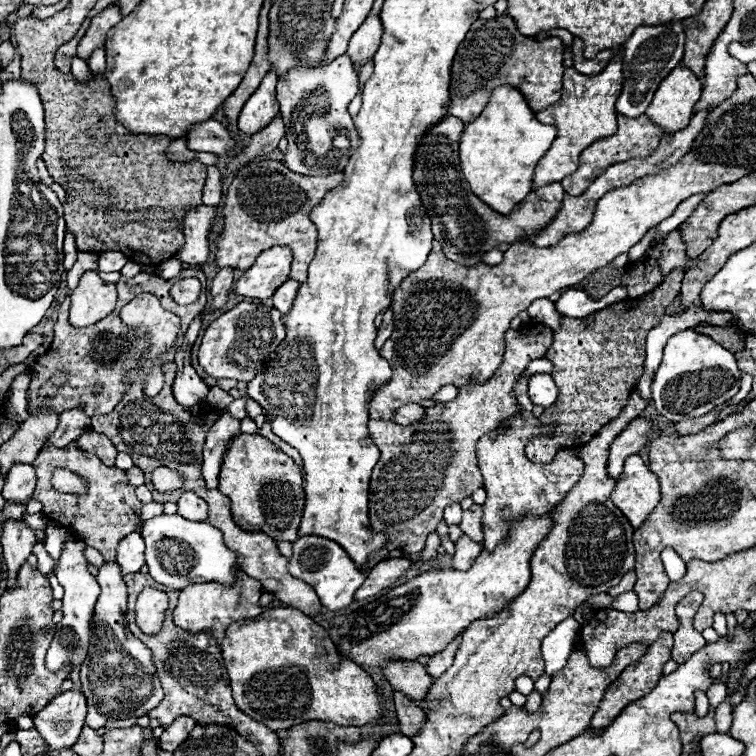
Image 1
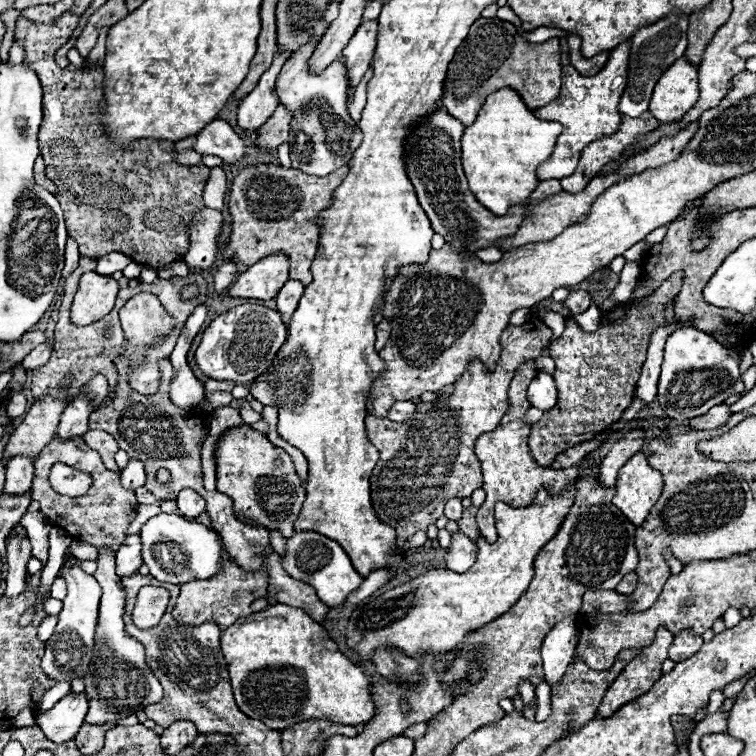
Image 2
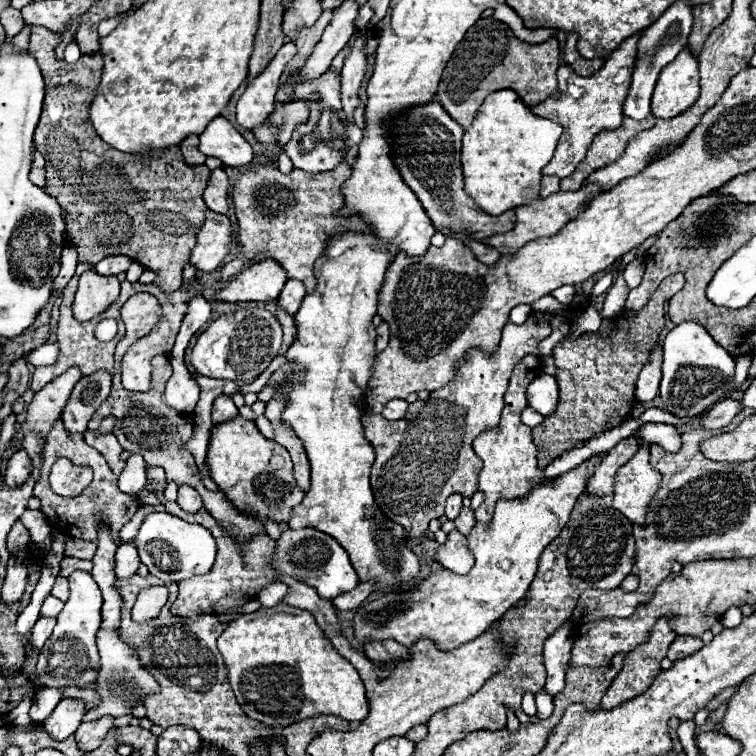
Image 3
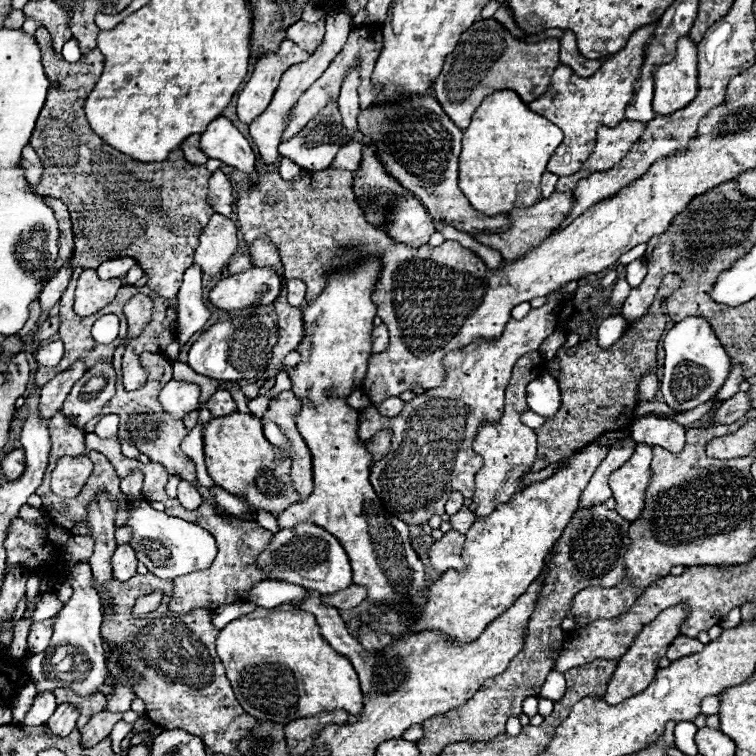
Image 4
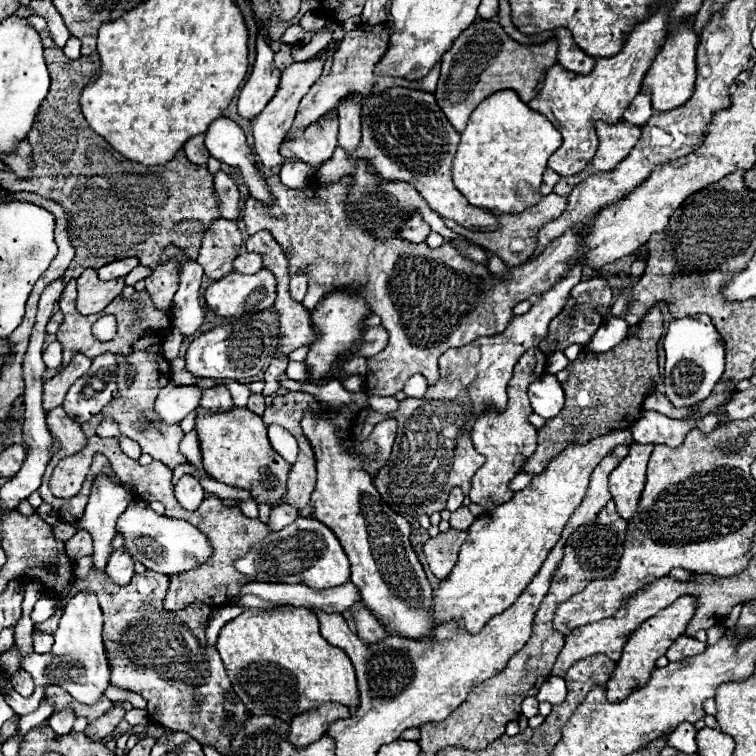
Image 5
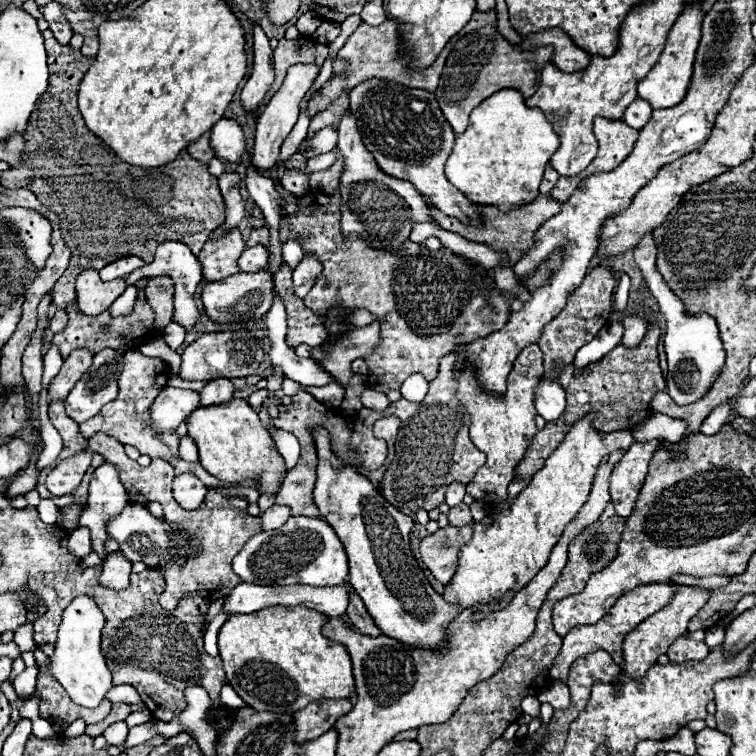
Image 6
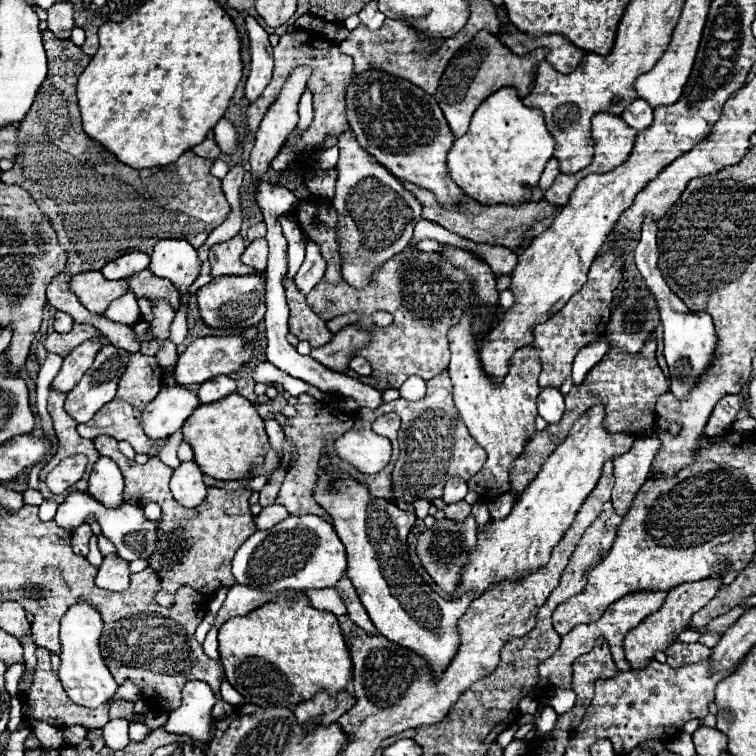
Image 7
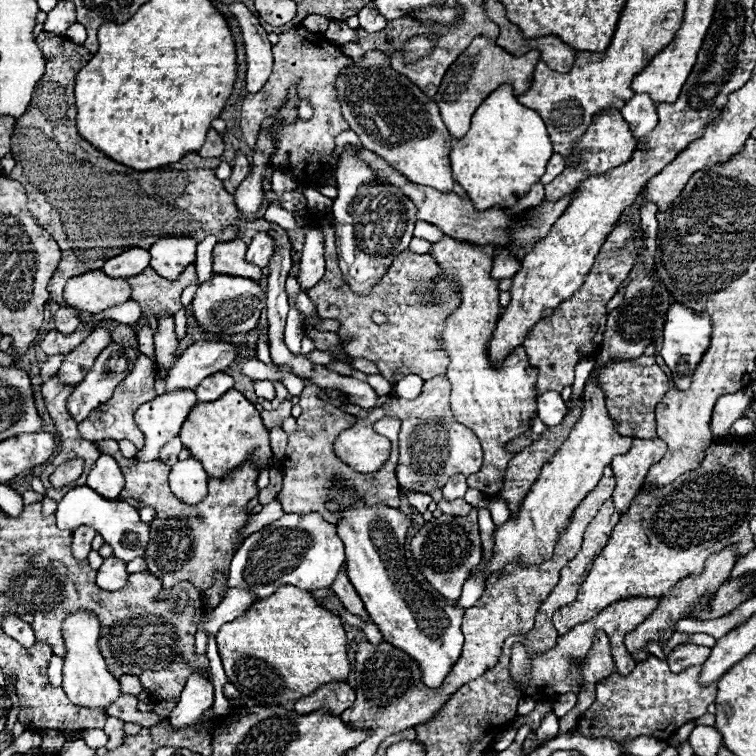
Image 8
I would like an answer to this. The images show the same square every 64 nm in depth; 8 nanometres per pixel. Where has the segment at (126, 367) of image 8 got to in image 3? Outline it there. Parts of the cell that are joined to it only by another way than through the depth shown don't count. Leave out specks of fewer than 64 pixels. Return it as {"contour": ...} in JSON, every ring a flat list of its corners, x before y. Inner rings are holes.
{"contour":[[98,370,92,376,82,378,70,398,68,404,62,412,62,422,66,432,86,432,86,424,92,418,92,414,100,408,100,404,108,398,112,388,112,376,104,370]]}

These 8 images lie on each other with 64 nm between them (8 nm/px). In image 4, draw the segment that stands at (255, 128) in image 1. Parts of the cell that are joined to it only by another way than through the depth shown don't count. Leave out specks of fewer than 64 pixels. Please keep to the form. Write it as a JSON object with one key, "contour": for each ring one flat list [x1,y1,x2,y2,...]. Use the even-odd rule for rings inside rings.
{"contour":[[284,40,280,50,274,54,264,54,258,64,254,66,254,72,250,80,246,82,244,90,238,94,238,118,244,124,250,124,268,108,272,102,272,96,278,88,280,76,290,68,292,64,304,62,310,54,300,50,294,42]]}

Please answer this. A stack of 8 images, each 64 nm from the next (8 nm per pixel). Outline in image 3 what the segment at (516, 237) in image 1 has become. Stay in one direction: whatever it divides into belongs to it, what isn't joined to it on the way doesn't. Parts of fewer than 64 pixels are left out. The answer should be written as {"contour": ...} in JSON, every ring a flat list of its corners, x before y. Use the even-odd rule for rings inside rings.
{"contour":[[438,102,412,108,394,122,392,158,404,182,416,192,418,200,422,202,422,208,426,210,438,232,446,232,444,236,456,240,466,240,476,232,484,232,484,236,472,236,472,240,478,242,494,234,510,232,516,226,514,210,506,210,500,216,490,216,482,212,474,204,474,200,464,192,464,176,460,168,460,144,462,144,462,126,456,124,456,120,452,120],[544,176,542,178,542,186,540,186,540,196,550,196,552,192,560,190,560,178,556,176]]}

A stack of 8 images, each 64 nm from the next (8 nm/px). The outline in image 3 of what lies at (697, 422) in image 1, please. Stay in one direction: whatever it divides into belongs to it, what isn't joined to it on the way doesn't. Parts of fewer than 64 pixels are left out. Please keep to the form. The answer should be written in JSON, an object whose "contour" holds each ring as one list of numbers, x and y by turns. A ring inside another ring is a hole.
{"contour":[[726,398,722,402,714,404,708,412,704,412,702,416,698,416,696,420,698,420,698,424,702,428,714,430,714,428,722,428,722,426,730,424,732,422,732,416,736,416,740,410,742,410,740,408,740,400,728,400]]}

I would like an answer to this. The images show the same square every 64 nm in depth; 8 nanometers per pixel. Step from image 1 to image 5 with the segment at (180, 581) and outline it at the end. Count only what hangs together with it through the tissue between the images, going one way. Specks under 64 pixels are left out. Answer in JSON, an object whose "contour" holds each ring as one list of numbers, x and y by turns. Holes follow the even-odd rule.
{"contour":[[132,502,118,518,116,530,124,536,124,548,132,554,134,560,142,562,148,570,160,572,164,576,188,572,204,564,208,556,212,556,212,544,204,536,204,532,184,520,168,518,164,514,154,512,146,502]]}

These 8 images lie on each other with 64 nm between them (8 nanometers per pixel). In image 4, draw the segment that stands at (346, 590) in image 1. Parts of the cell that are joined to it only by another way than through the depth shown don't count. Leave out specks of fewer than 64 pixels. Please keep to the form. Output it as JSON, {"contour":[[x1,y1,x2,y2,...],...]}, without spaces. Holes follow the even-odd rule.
{"contour":[[310,522,298,524,296,528,284,528,274,534,272,544,258,556,258,568,264,570,266,578,298,584,310,590,318,590,320,594,334,594,352,586,348,554,332,534]]}

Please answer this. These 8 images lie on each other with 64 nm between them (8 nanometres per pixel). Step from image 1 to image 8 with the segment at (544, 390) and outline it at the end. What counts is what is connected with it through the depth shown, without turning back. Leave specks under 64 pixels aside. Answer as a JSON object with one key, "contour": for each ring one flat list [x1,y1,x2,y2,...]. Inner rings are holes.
{"contour":[[544,392,538,396,538,418,546,426,556,426,566,414,566,404,558,392]]}

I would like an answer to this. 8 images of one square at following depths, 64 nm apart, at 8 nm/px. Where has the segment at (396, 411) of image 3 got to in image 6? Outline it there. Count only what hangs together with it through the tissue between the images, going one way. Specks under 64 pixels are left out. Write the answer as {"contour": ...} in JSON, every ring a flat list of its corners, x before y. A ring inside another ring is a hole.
{"contour":[[364,390,364,392,360,394,360,400,362,400,362,404,364,404,366,408,376,410,376,412,384,412,384,410,388,408,388,404,392,404,392,402,386,398,386,394,376,392,376,390]]}

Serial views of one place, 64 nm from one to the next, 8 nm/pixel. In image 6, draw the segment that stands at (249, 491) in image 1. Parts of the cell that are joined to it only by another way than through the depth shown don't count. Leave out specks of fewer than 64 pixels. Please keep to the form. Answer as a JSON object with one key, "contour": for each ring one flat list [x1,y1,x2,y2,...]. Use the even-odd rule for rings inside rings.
{"contour":[[232,400,220,406,198,408,192,412,188,422,188,436,194,438,200,454,202,468,216,476,218,480,240,484,246,480,260,480,264,476,264,486,272,486,272,490,260,490,262,494,280,492,280,484,286,472,282,456,276,452,274,442,254,412,244,400]]}

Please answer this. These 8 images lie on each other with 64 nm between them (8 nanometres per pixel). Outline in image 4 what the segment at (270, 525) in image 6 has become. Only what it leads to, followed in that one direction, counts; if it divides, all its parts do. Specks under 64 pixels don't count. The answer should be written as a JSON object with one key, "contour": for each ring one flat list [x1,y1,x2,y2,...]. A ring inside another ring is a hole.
{"contour":[[360,256,356,262,350,262,342,266,340,270,332,270,326,276,326,286,322,294,316,300,310,300,302,308,302,320,304,320,304,344,296,348,300,354,300,362,294,366,292,372,288,372,288,378,292,380,292,392,300,396,302,408,296,414,296,426,298,432,304,436,310,454,312,454,312,470,314,470,314,492,300,504,292,504,286,512,278,516,280,528,294,528,300,522,312,522,332,536,344,546,344,550,350,556,352,572,354,572,354,584,368,588,368,598,378,604,404,604,410,600,410,604,424,604,422,590,426,588,424,582,424,566,420,558,416,556,414,548,408,540,408,526,398,520,396,516,386,514,382,510,382,504,368,480,368,470,372,462,372,454,366,450,364,440,358,436,358,410,348,406,346,398,362,388,368,358,372,356,372,318,376,316,376,304,372,302,372,292,376,286,376,280,380,278,380,260,374,256]]}

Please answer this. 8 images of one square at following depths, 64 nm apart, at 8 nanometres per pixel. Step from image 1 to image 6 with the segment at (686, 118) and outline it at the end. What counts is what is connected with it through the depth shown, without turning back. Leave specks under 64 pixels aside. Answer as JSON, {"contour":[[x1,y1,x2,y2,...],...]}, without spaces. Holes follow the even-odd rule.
{"contour":[[692,4,690,8,684,8,678,20,674,22,670,36,666,40,666,46,660,54,660,60,654,64,654,68,640,80,638,84,638,96,648,100,652,108,672,108,680,104,688,92,688,84,692,80,692,66,694,66,694,54,700,42,700,24,702,24,702,12,700,4]]}

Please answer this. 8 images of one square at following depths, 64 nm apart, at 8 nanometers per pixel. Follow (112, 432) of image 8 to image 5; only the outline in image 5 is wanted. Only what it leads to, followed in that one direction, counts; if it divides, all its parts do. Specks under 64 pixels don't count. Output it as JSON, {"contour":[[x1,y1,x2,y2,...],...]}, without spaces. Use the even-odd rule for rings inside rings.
{"contour":[[146,350,134,352,132,356,122,356,120,360,122,362,118,364,118,398,114,398,108,406,104,406,98,416,94,416,86,424,82,424,84,434,92,436,96,426,106,416,112,416,112,418,116,418,116,422,120,426,120,432,126,438,136,440,144,454,150,454,154,460,164,462,170,470,174,470,180,464,188,464,188,460,178,450,178,444,184,438,184,432,182,432,180,424,164,424,160,420,160,416,156,416,156,410,154,410,154,400,156,400,160,388,164,388,170,382,170,362,164,356,150,354],[128,364,132,364,136,368,136,378,134,378,132,386,126,386,126,368,128,368]]}

